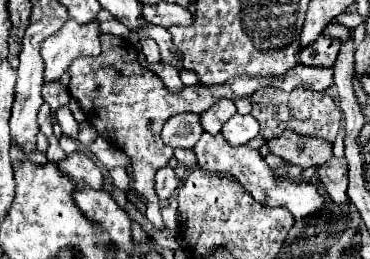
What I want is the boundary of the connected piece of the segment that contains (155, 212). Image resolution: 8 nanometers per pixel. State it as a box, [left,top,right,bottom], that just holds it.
[67,33,333,229]

